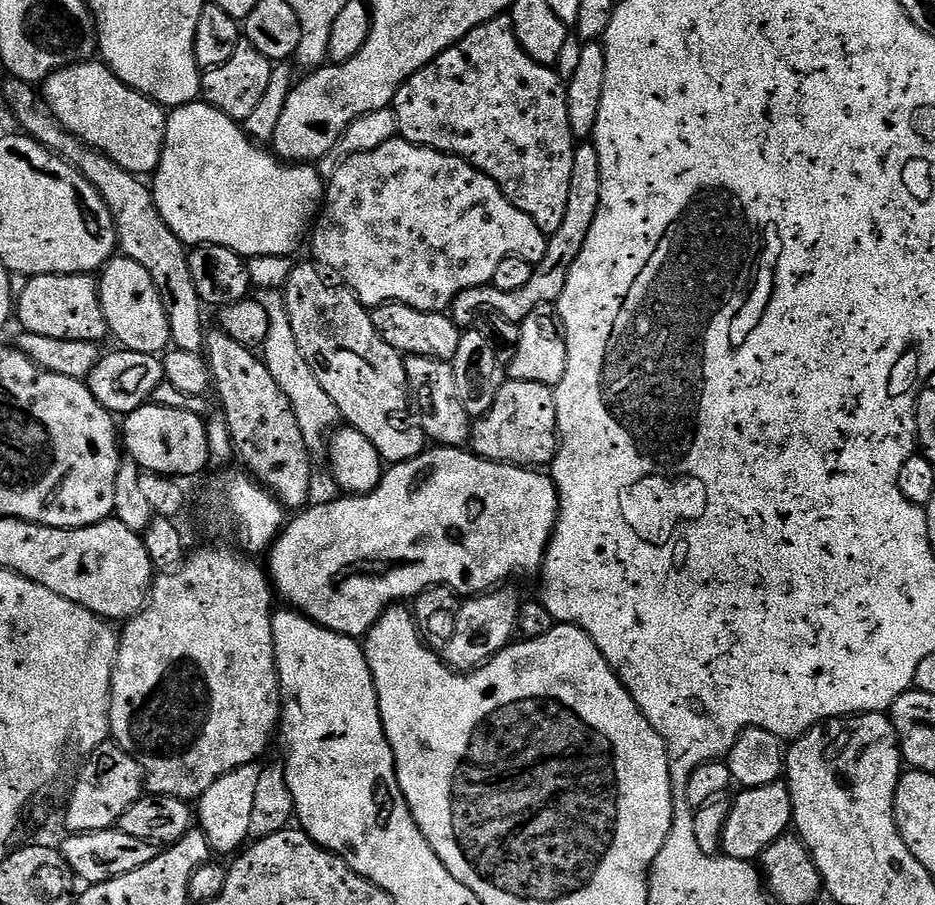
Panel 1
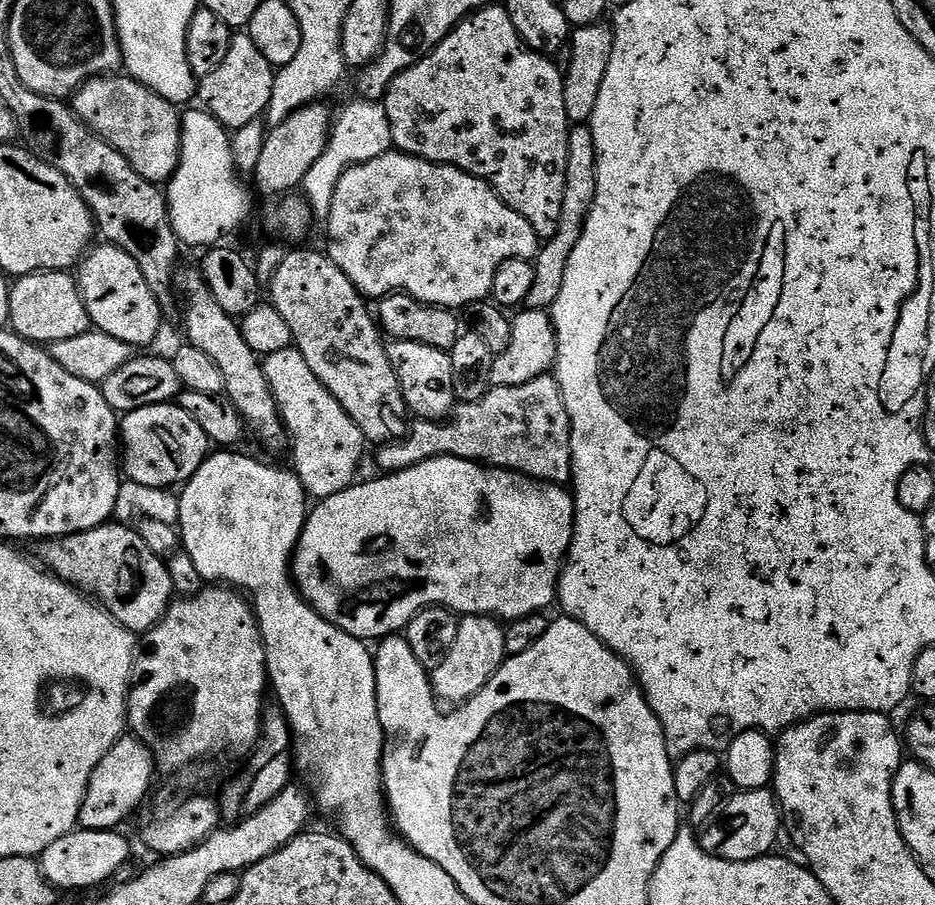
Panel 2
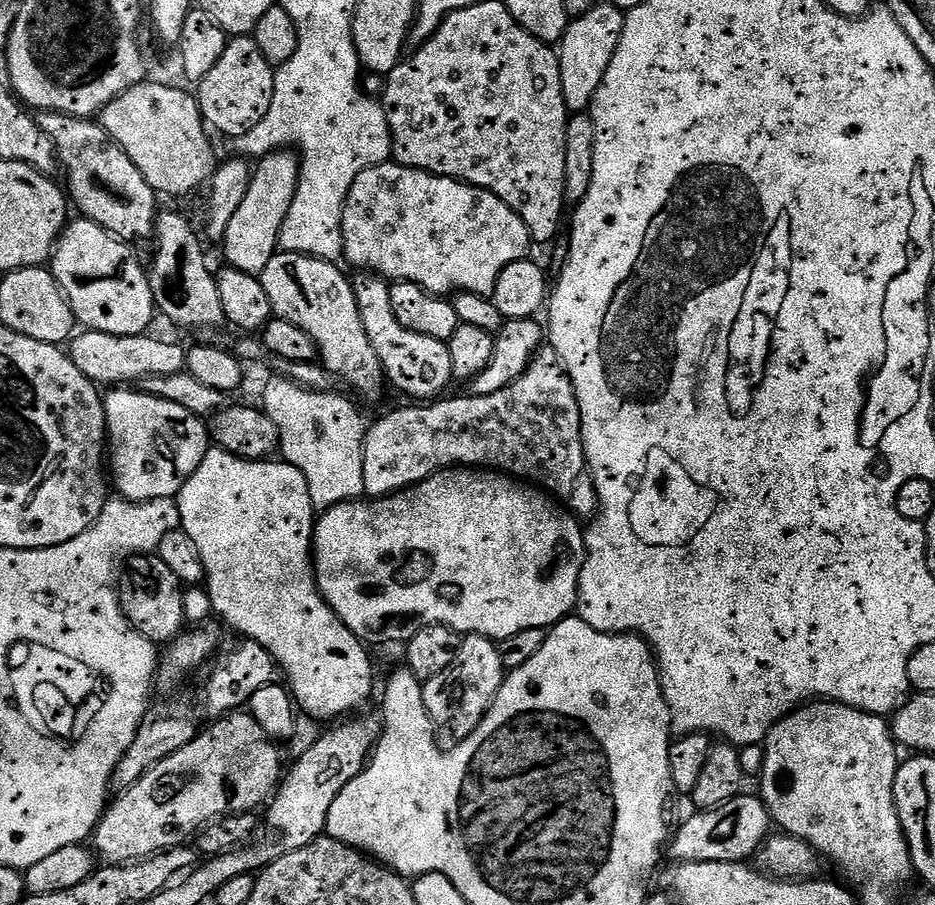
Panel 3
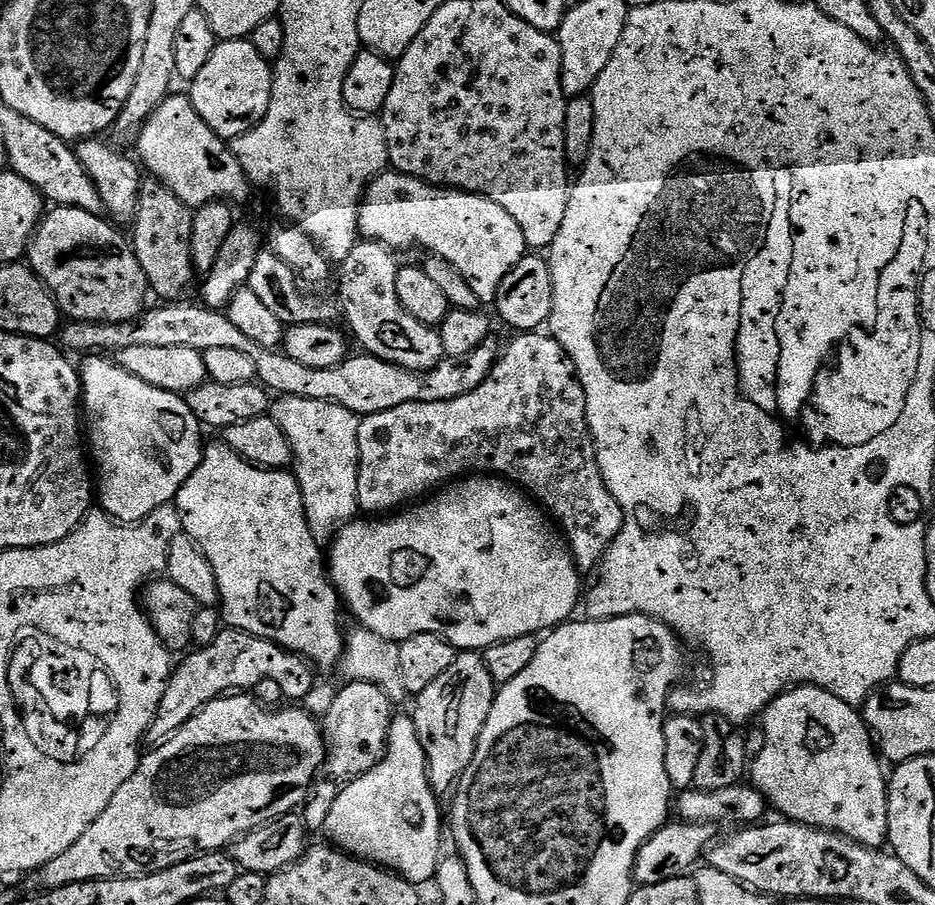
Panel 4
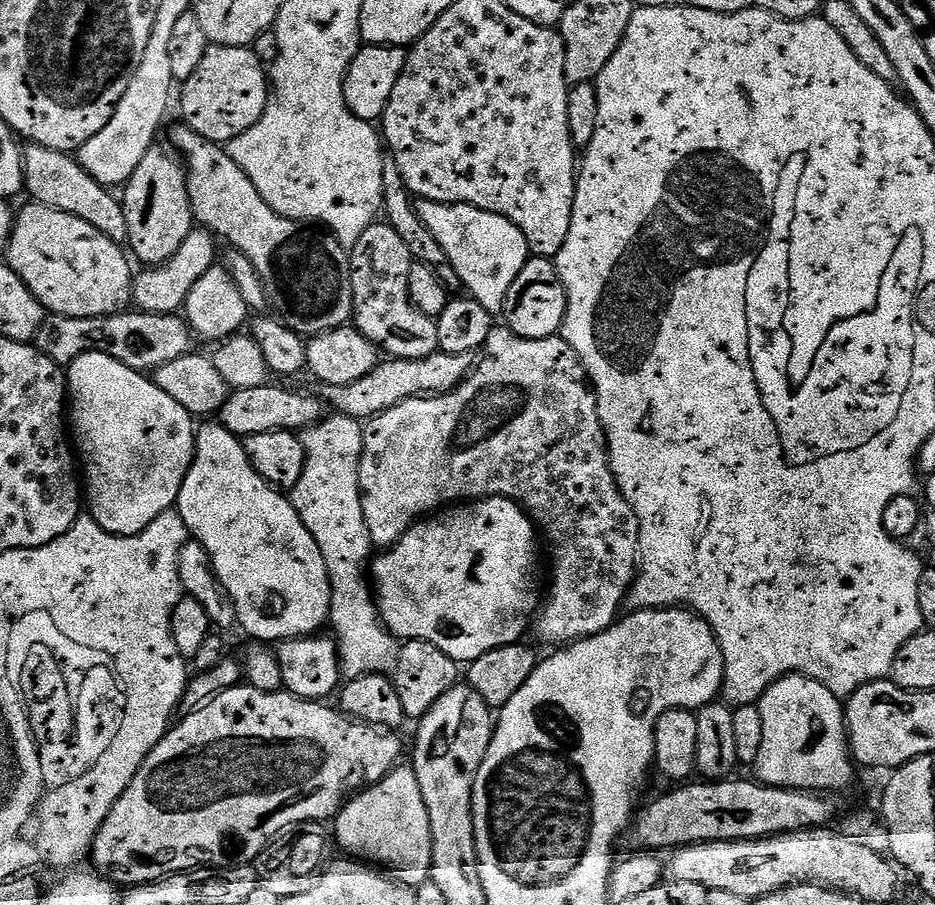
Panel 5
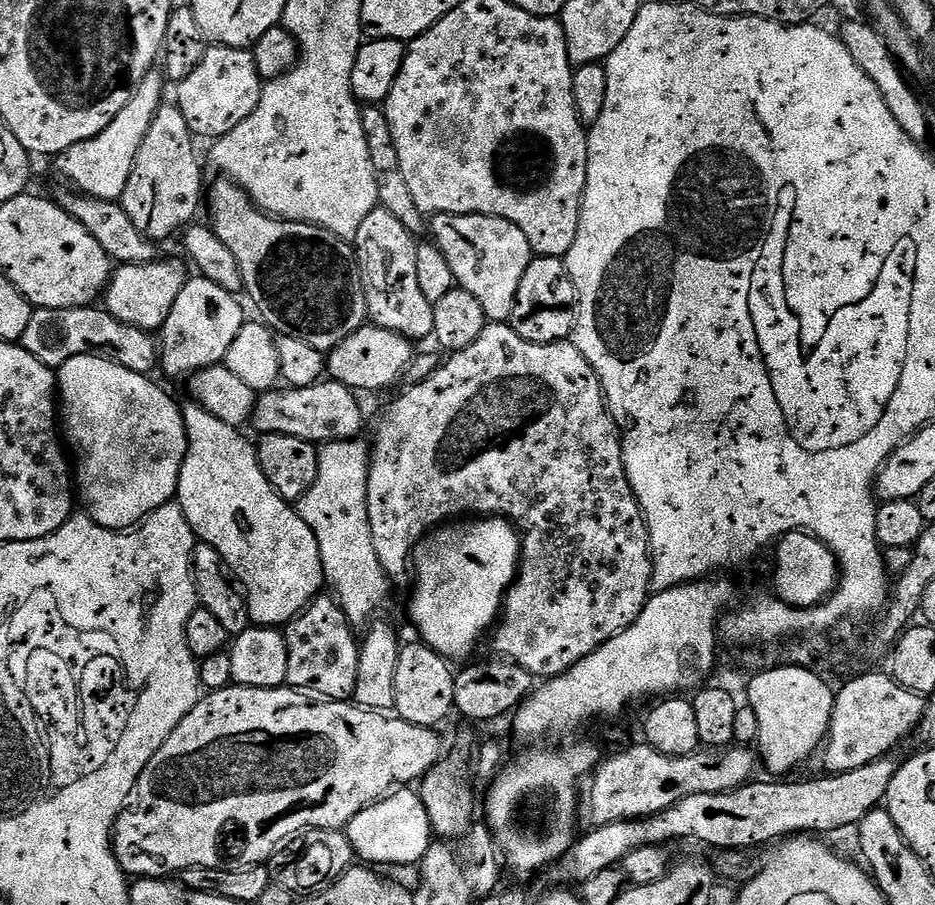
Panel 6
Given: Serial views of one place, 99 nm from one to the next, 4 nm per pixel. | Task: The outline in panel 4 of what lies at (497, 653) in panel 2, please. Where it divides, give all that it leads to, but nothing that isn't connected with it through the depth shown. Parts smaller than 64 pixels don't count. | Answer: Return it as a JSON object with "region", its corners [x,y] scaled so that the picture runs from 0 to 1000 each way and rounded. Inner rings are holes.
{"region":[[[496,718],[488,724],[481,740],[477,740],[477,745],[468,745],[468,749],[464,749],[464,754],[460,754],[460,758],[456,758],[456,762],[451,762],[444,770],[445,783],[440,783],[439,790],[445,803],[447,815],[451,820],[458,851],[458,865],[461,866],[463,875],[467,877],[487,876],[494,855],[507,842],[511,818],[524,793],[532,764],[533,757],[526,750],[517,724],[513,720]]]}

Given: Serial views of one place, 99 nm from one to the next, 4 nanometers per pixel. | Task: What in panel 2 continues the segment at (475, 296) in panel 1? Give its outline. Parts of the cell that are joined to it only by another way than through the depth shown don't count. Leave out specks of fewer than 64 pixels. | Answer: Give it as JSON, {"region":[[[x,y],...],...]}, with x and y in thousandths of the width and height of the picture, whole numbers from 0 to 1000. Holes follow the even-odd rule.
{"region":[[[615,138],[609,145],[606,172],[605,214],[601,214],[601,241],[597,245],[597,259],[593,259],[593,263],[581,266],[571,288],[573,307],[563,333],[566,340],[589,341],[597,329],[597,324],[601,320],[601,307],[605,307],[605,290],[610,290],[610,281],[614,281],[614,272],[618,272],[618,263],[622,263],[629,233],[635,228],[635,214],[640,210],[640,183],[632,140]]]}

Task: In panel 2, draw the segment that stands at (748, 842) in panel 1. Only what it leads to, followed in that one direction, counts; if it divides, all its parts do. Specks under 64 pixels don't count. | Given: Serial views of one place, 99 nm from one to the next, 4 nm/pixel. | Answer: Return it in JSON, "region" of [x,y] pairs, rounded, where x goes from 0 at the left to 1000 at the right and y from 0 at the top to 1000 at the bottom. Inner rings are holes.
{"region":[[[815,871],[788,874],[770,894],[768,905],[758,909],[748,920],[747,927],[760,946],[780,950],[783,955],[785,952],[800,955],[803,950],[822,945],[829,938],[826,936],[833,924],[836,924],[834,887],[830,885],[829,874]]]}

